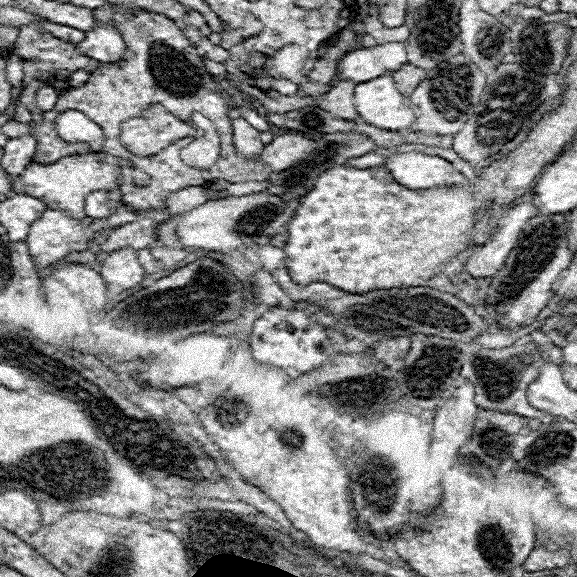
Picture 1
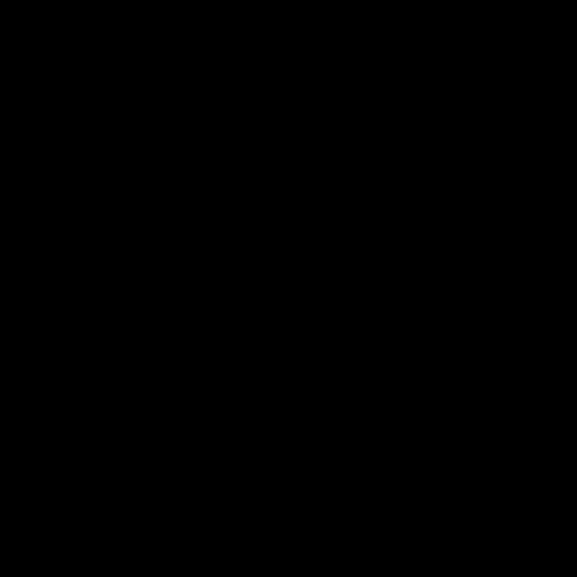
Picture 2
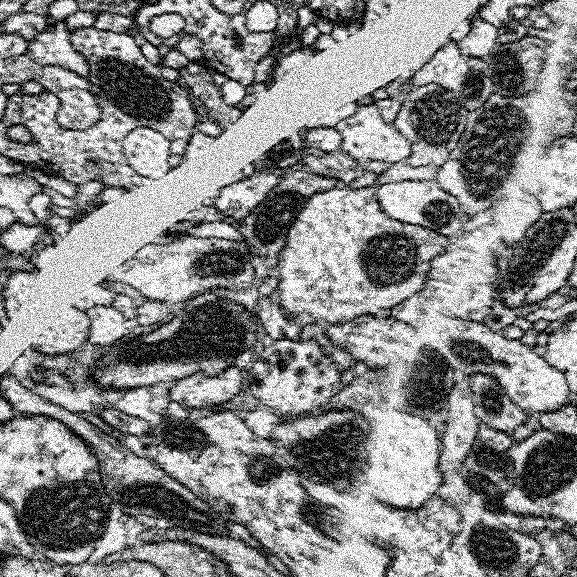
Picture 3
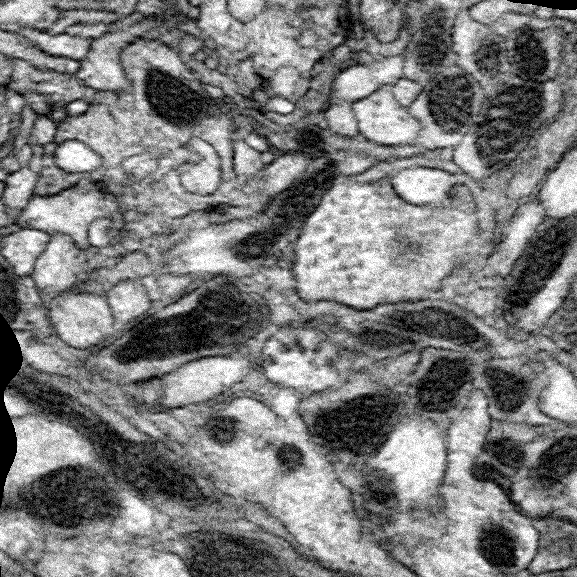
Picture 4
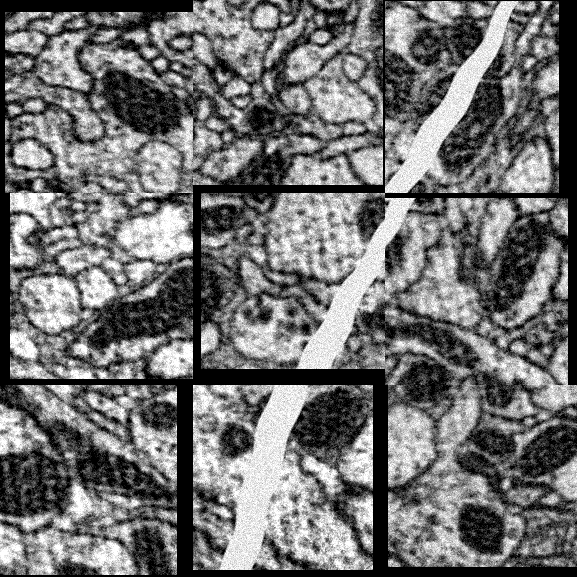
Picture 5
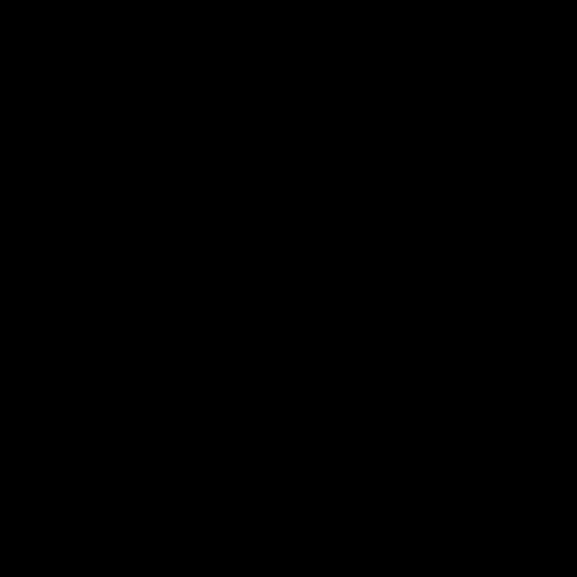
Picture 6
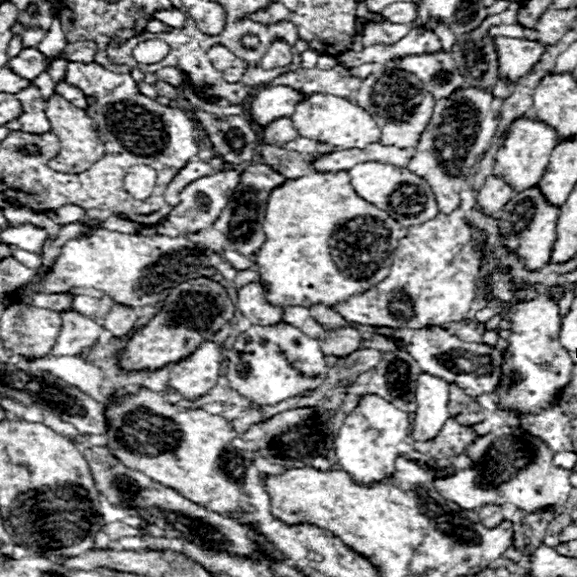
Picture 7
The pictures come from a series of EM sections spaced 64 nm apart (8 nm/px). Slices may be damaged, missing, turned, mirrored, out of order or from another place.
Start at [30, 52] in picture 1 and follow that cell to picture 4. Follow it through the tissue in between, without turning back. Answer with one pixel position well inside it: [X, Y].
[58, 89]

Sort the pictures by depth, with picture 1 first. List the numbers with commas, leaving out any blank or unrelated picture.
1, 4, 5, 3, 7

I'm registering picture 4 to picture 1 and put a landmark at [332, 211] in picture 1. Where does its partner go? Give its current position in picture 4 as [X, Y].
[337, 229]

